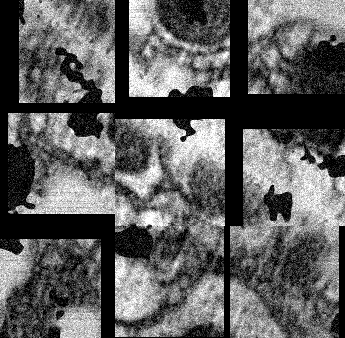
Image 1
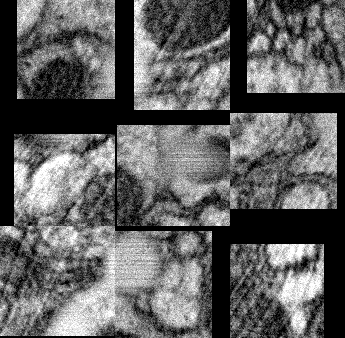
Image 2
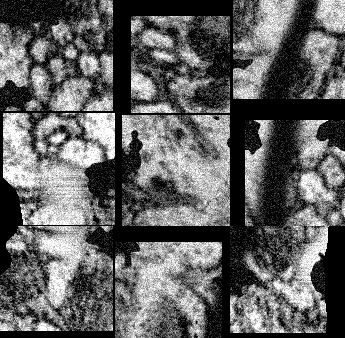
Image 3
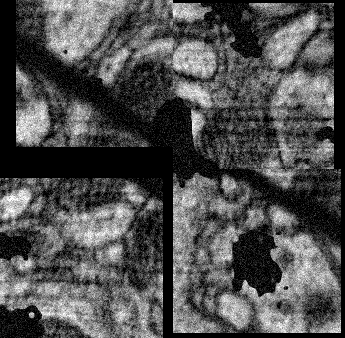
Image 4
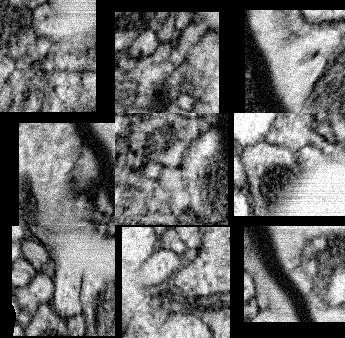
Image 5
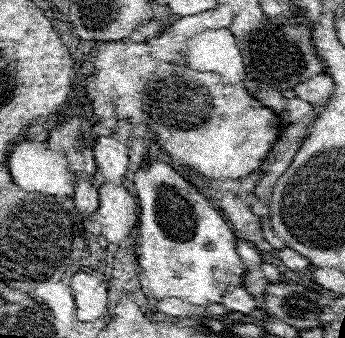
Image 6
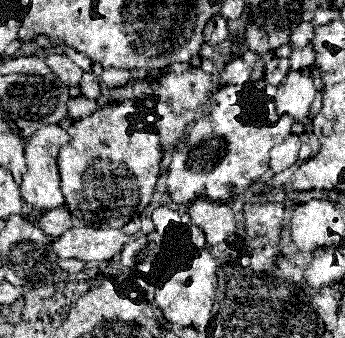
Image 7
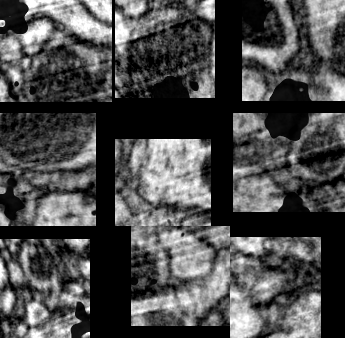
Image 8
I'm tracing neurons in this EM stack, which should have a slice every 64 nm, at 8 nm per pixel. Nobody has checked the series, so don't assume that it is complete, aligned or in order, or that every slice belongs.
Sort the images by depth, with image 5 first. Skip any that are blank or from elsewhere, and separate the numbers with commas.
5, 3, 4, 7, 2, 1, 6, 8

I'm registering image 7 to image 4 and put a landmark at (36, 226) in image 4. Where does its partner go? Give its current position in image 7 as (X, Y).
(141, 239)

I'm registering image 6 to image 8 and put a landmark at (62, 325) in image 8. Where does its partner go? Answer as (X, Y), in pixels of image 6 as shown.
(226, 273)

